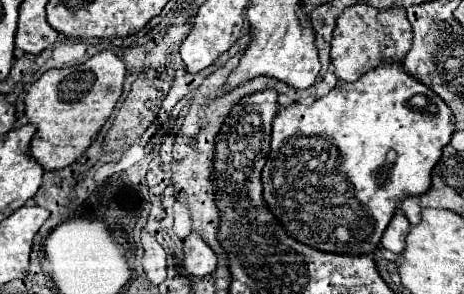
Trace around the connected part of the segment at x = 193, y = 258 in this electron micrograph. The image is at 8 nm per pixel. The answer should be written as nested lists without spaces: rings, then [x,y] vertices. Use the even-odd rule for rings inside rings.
[[[191,233],[185,243],[183,243],[183,251],[185,251],[185,269],[191,275],[211,275],[217,267],[217,255],[215,251],[203,241],[203,237],[199,233]]]

